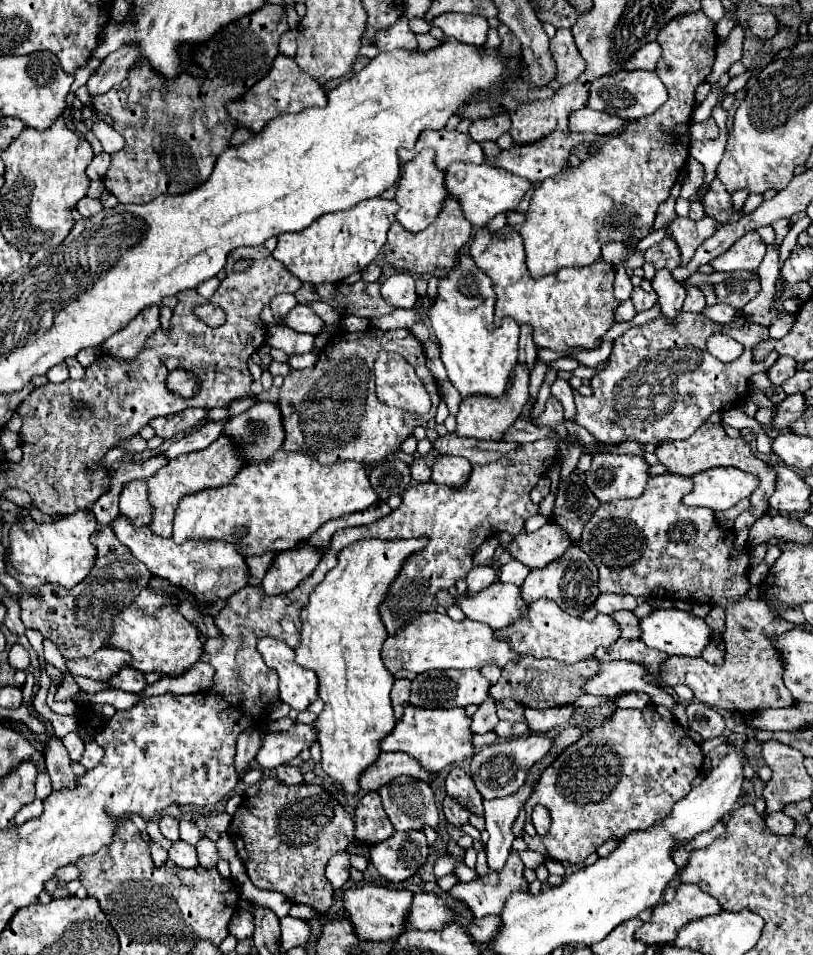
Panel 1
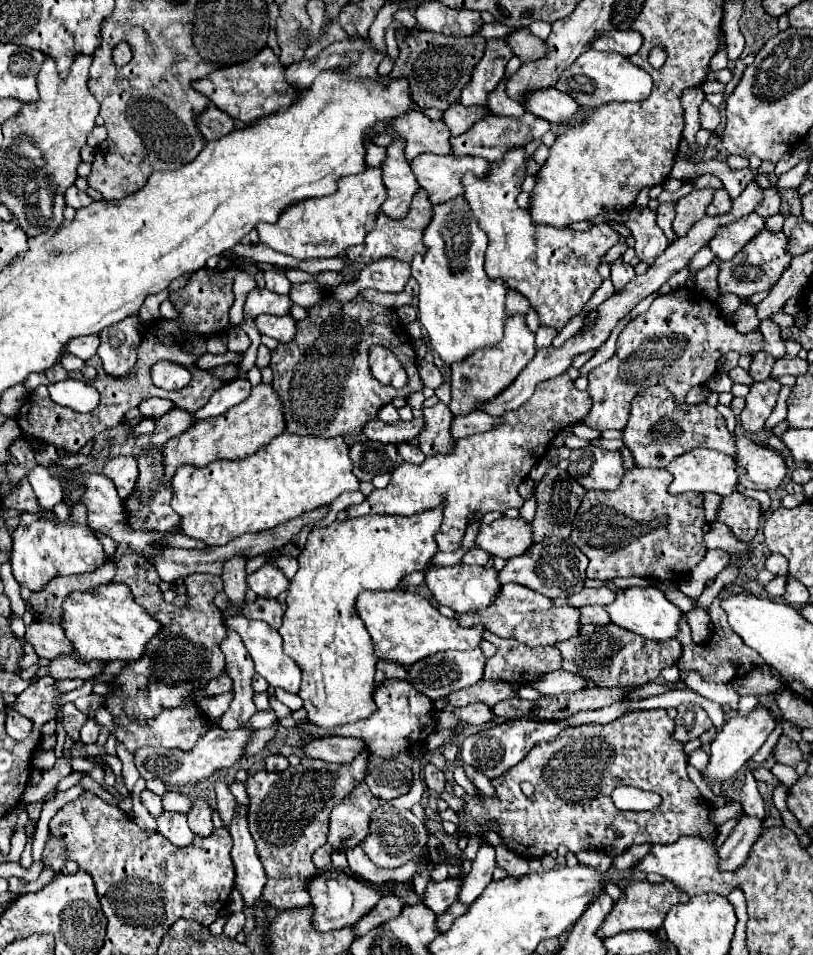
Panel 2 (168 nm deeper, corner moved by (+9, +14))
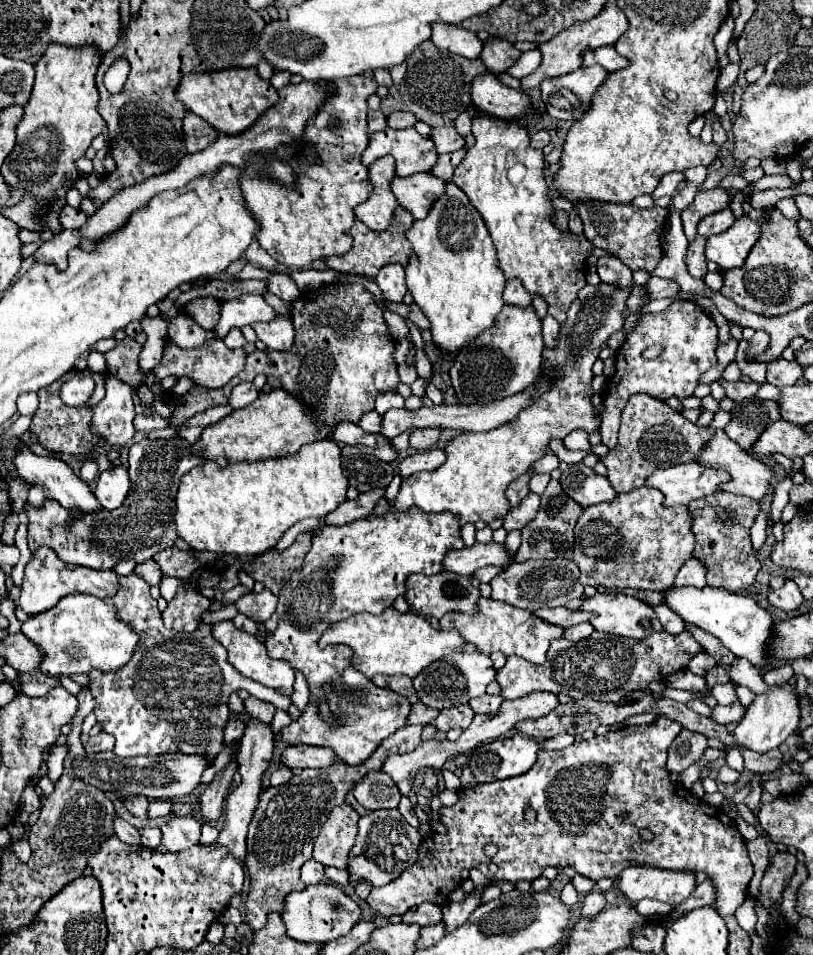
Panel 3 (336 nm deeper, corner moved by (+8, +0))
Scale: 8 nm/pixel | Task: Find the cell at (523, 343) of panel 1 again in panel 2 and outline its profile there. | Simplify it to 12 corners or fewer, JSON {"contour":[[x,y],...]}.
{"contour":[[508,290],[506,316],[528,314],[530,302]]}

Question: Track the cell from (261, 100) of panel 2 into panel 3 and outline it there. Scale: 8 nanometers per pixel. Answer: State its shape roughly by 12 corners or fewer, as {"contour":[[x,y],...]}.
{"contour":[[255,68],[183,76],[175,90],[217,132],[247,130],[277,102]]}

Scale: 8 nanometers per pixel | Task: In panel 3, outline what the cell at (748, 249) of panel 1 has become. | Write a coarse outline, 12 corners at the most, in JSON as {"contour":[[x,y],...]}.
{"contour":[[741,216],[707,242],[721,270],[743,266],[759,224]]}

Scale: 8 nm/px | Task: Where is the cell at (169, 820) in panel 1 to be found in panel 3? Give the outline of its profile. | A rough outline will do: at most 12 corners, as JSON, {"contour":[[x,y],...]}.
{"contour":[[143,796],[125,798],[133,816],[147,818],[149,800]]}

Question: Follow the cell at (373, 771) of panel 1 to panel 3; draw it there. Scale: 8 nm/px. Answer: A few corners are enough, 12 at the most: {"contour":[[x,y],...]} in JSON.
{"contour":[[287,746],[289,768],[327,768],[335,754],[319,746]]}

